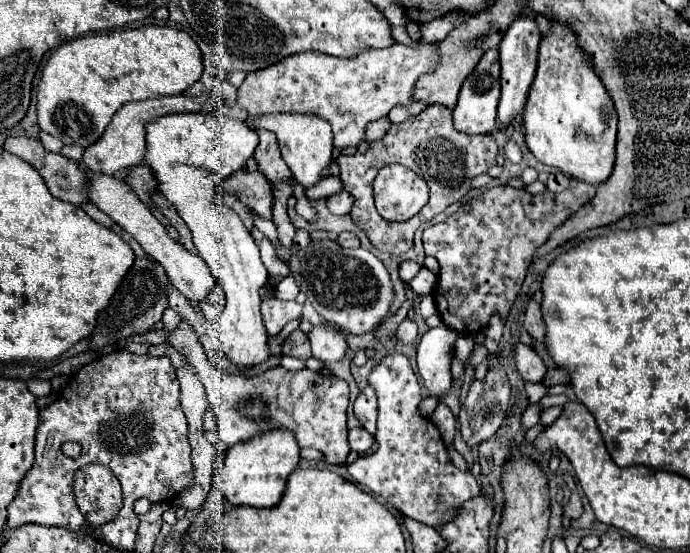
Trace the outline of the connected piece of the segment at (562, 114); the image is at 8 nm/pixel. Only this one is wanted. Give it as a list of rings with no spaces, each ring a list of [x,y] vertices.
[[[549,22],[549,34],[541,40],[537,76],[531,84],[523,116],[525,142],[539,162],[593,186],[603,184],[611,176],[617,112],[585,52],[577,46],[575,34],[561,22]]]

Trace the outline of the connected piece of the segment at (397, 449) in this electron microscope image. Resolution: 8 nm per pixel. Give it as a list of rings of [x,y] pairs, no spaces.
[[[399,352],[387,354],[373,368],[369,384],[377,390],[379,398],[375,432],[379,450],[365,456],[367,460],[349,464],[349,474],[359,486],[383,496],[407,518],[423,522],[431,528],[451,522],[469,498],[481,494],[481,488],[471,472],[461,472],[453,466],[437,426],[419,414],[419,402],[423,396],[409,358]]]

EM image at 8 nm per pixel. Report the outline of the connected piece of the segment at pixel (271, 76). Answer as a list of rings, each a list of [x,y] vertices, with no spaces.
[[[425,40],[415,48],[395,42],[383,50],[361,50],[355,58],[335,58],[319,52],[293,54],[275,66],[247,74],[245,82],[239,86],[237,104],[253,116],[277,112],[317,114],[331,122],[335,148],[359,146],[369,122],[387,116],[395,106],[413,102],[417,78],[435,70],[437,62],[439,48]]]

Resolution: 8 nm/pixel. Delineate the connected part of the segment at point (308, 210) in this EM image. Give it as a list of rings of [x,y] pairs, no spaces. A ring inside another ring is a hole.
[[[297,184],[297,188],[293,188],[293,194],[295,194],[297,199],[295,206],[297,213],[308,221],[315,221],[317,219],[316,210],[309,204],[310,202],[305,194],[303,194],[303,190],[299,188],[299,184]]]

